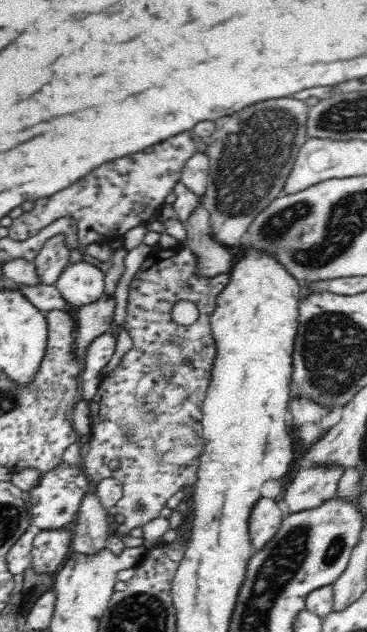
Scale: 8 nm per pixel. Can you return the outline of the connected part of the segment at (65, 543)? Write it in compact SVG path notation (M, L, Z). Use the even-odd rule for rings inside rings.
M71 525L59 529L41 530L33 542L32 569L39 574L53 574L67 559L72 545Z

